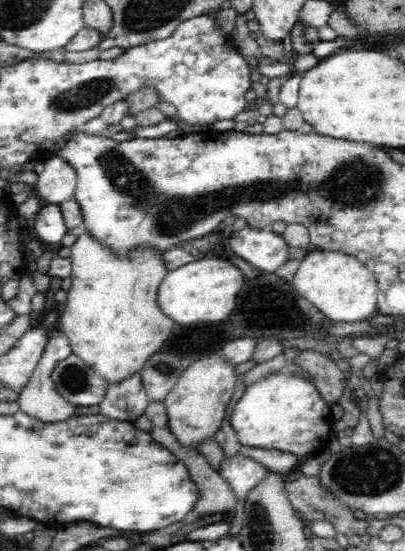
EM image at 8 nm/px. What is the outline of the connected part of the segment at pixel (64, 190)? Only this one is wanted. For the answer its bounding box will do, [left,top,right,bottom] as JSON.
[32,155,78,205]

